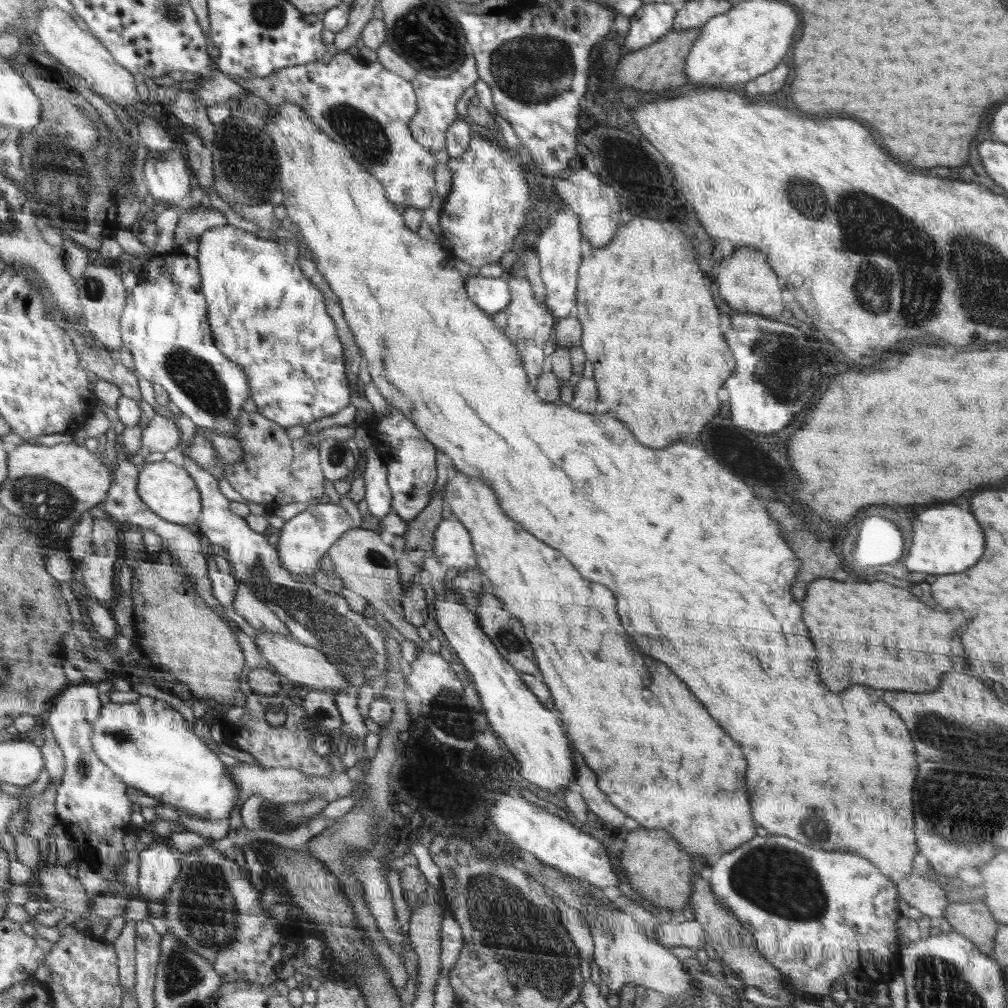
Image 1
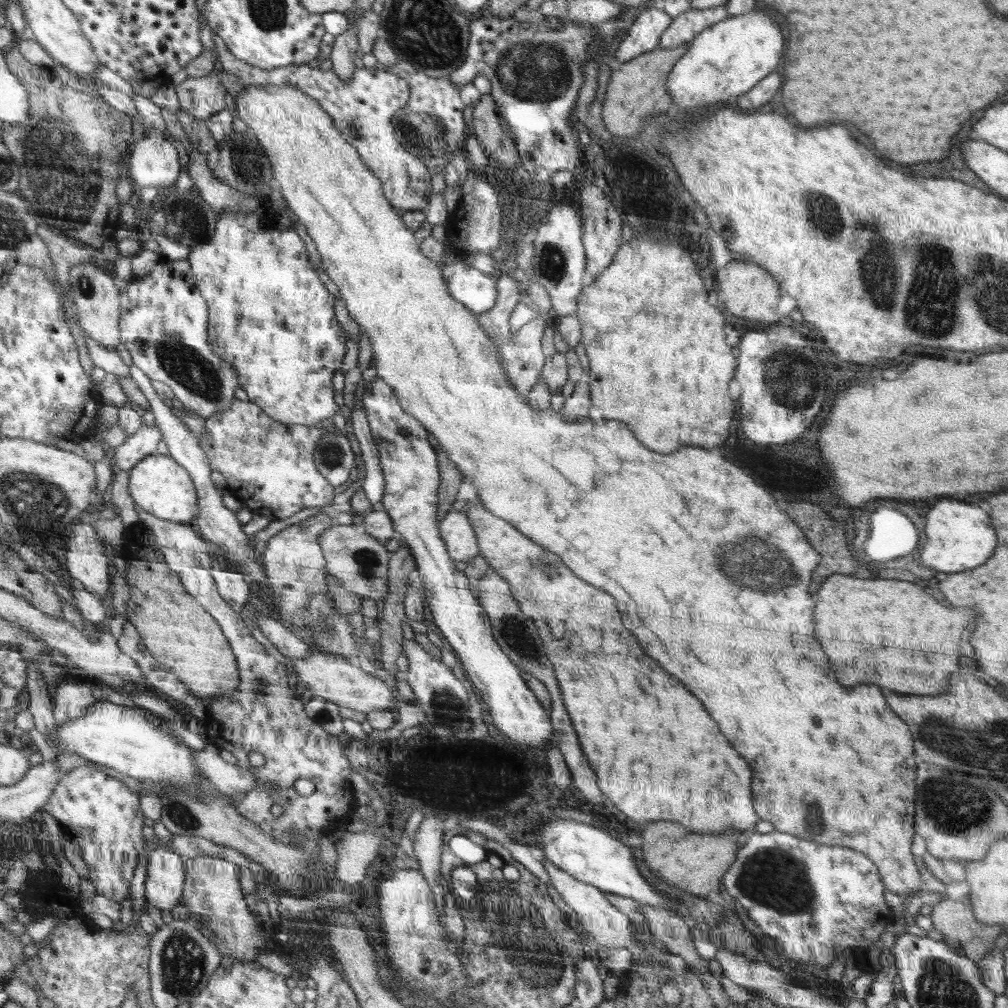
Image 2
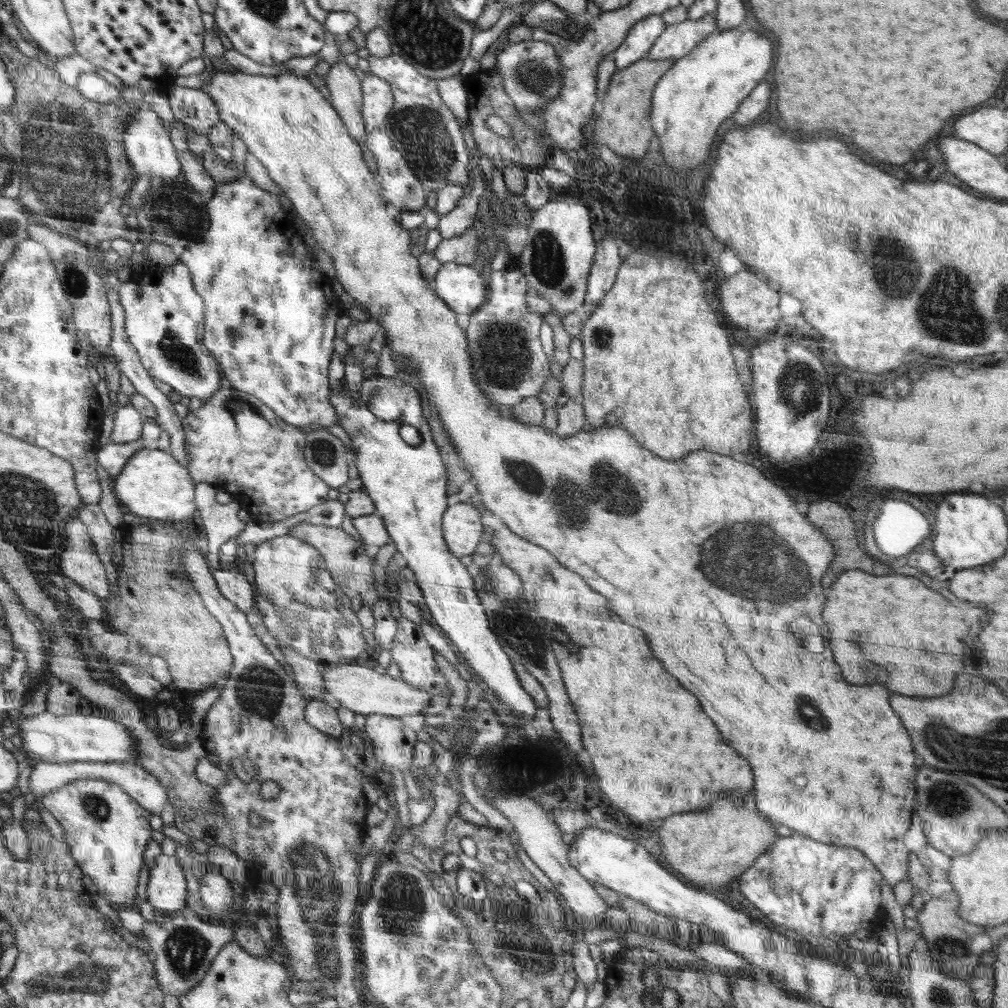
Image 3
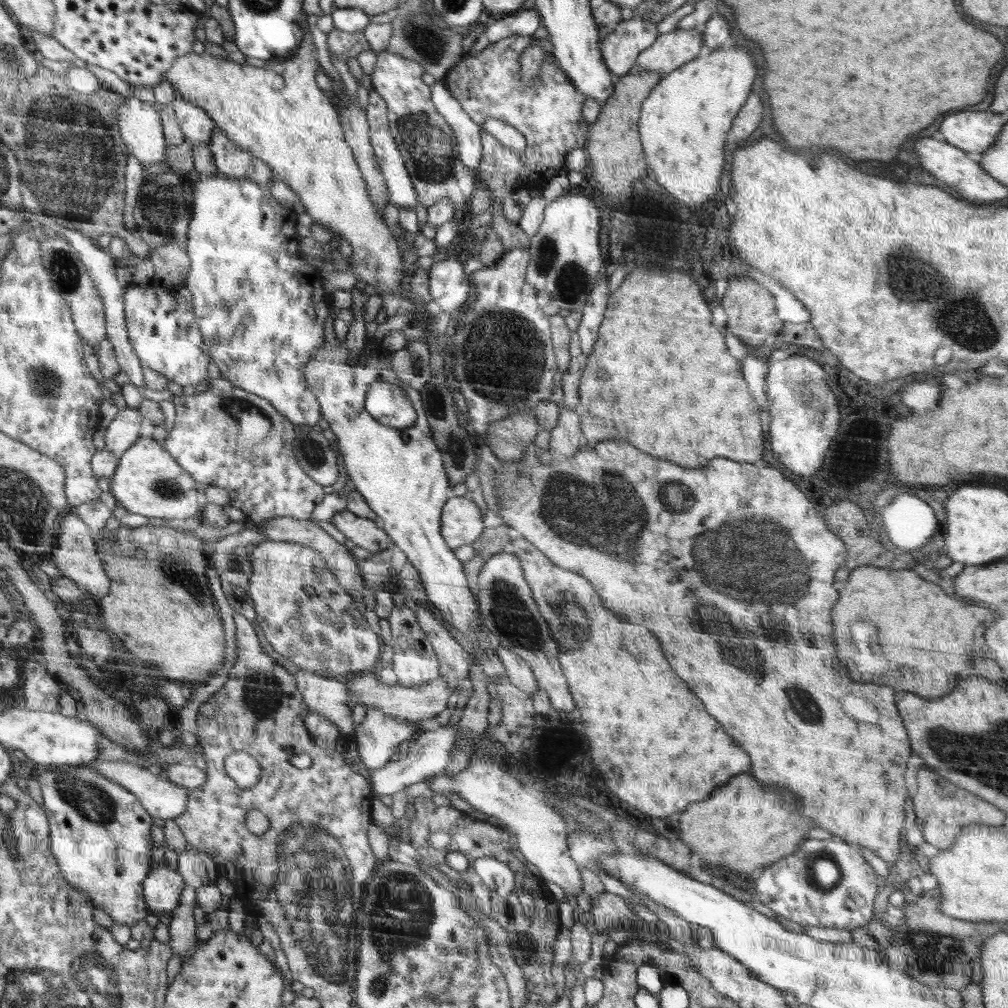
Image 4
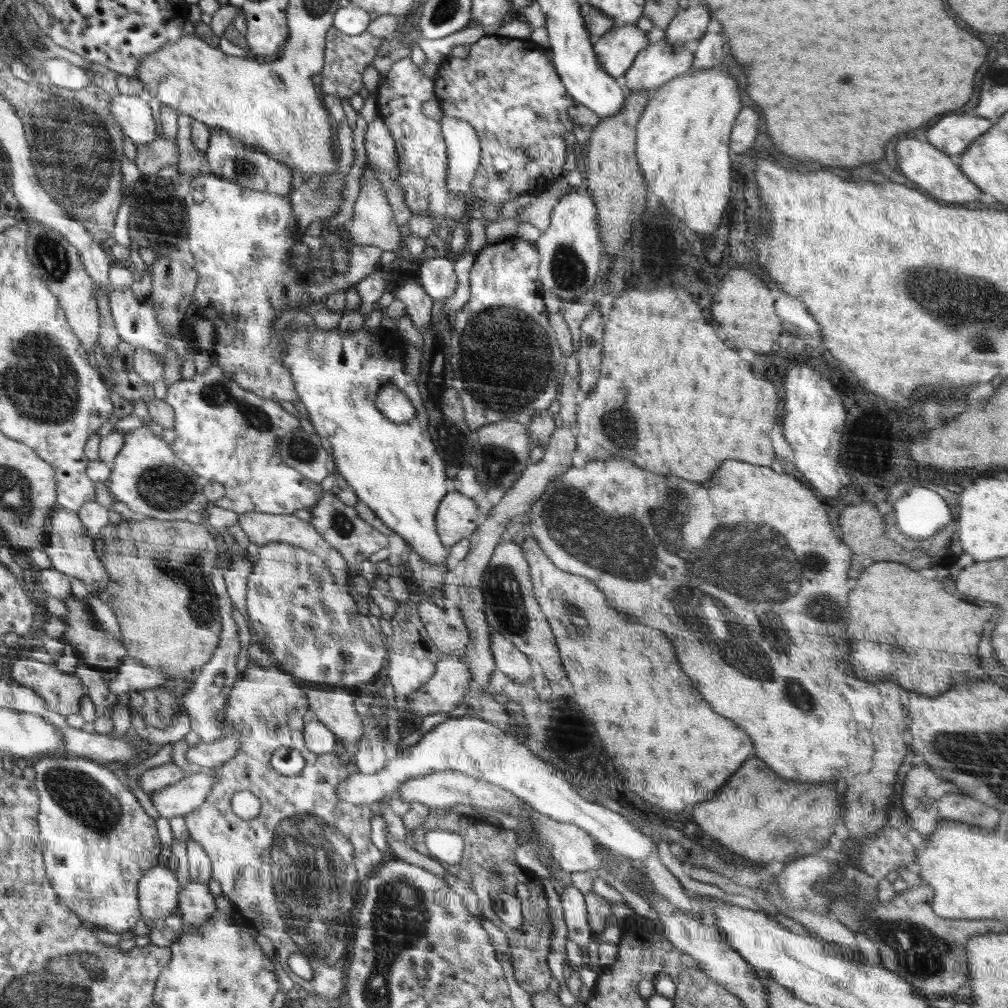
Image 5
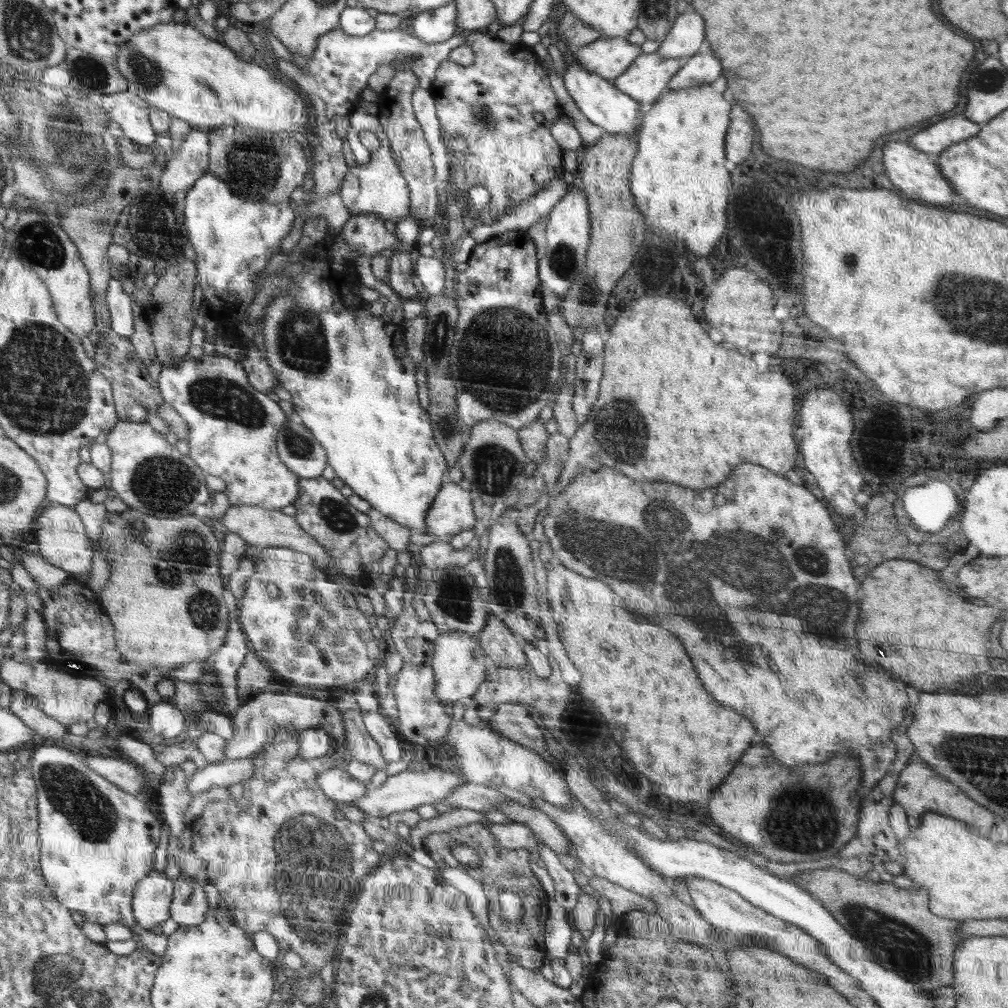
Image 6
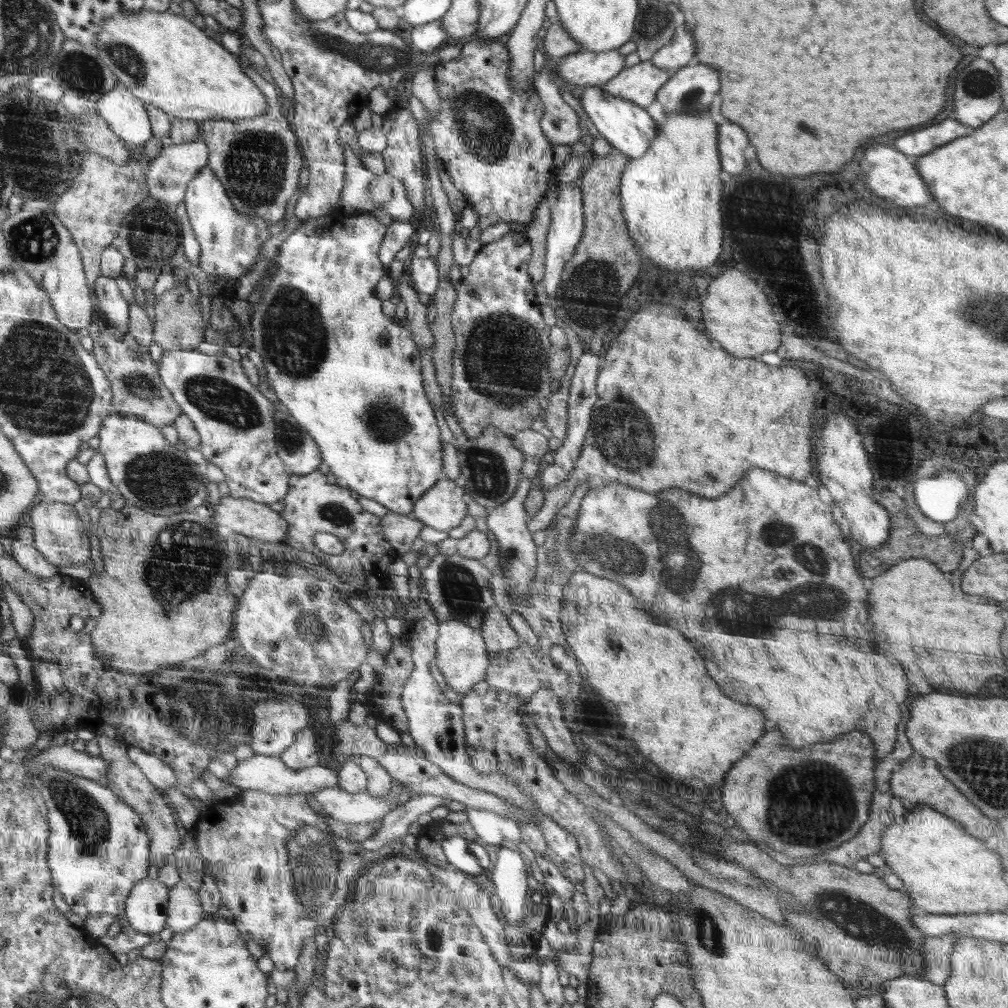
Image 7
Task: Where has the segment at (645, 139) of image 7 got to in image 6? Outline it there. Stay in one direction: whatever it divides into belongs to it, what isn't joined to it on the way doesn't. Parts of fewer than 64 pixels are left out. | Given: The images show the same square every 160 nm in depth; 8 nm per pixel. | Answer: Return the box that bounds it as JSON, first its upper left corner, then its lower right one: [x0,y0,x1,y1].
[562,44,643,134]

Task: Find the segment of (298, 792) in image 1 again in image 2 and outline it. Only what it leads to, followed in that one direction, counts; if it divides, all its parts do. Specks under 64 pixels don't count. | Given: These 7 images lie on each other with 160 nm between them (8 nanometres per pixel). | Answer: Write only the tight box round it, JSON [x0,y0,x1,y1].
[190,742,256,798]

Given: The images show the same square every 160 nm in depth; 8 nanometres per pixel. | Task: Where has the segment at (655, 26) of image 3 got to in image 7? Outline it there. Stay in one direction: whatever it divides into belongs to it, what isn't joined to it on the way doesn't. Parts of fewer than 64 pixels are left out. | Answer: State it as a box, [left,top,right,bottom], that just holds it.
[554,48,625,88]

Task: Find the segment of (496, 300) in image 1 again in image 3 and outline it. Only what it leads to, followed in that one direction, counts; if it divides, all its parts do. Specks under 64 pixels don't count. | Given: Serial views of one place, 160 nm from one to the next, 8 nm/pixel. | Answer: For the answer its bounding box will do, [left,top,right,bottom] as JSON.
[432,263,488,329]

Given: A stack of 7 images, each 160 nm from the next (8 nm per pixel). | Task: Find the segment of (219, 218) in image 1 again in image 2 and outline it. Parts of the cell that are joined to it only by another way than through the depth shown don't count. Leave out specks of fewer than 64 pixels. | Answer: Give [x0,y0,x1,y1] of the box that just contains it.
[160,194,218,249]

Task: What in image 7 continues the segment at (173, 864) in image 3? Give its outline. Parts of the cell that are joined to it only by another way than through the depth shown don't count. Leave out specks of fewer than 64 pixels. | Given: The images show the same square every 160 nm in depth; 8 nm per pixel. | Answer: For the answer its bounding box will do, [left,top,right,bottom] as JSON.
[125,879,170,934]

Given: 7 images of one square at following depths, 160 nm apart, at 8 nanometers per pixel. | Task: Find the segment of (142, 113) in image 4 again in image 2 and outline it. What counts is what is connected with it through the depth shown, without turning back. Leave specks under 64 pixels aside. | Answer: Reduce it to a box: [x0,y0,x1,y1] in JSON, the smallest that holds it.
[128,127,180,188]

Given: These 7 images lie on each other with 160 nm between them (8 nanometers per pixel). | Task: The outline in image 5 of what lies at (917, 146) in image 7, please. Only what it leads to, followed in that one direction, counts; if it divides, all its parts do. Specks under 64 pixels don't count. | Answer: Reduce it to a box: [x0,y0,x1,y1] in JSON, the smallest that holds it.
[926,114,998,157]

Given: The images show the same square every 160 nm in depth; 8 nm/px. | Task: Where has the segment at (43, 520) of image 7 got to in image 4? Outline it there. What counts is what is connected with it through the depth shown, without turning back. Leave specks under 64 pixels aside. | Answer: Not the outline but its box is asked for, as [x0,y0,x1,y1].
[54,512,109,600]

